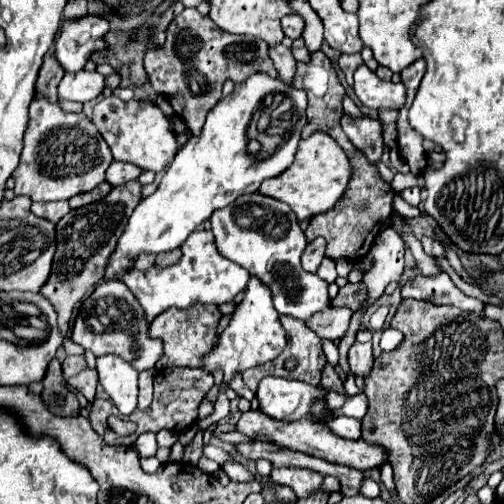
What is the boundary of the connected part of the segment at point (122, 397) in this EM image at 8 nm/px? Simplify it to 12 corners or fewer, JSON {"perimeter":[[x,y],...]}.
{"perimeter":[[116,355],[98,377],[122,415],[137,408],[139,372]]}

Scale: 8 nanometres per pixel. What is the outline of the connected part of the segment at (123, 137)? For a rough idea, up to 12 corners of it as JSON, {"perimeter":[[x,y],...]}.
{"perimeter":[[116,95],[92,121],[114,159],[162,171],[178,143],[168,117]]}

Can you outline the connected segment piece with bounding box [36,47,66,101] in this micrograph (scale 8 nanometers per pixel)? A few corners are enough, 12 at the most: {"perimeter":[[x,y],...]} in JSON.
{"perimeter":[[46,53],[38,75],[36,93],[50,101],[58,99],[58,83],[64,67]]}

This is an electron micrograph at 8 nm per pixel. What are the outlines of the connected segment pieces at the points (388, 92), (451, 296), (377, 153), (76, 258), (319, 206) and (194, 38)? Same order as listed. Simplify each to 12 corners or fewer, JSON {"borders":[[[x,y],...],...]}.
{"borders":[[[366,65],[354,71],[362,105],[400,109],[402,83],[382,81]],[[448,273],[416,275],[402,299],[428,299],[484,315],[484,303],[464,295]],[[344,113],[342,129],[368,157],[380,161],[382,123]],[[138,181],[56,223],[52,277],[40,293],[64,335],[74,305],[104,279]],[[314,133],[258,193],[298,221],[332,209],[350,177],[346,153]],[[184,9],[144,69],[192,135],[226,79],[278,77],[268,45]]]}

